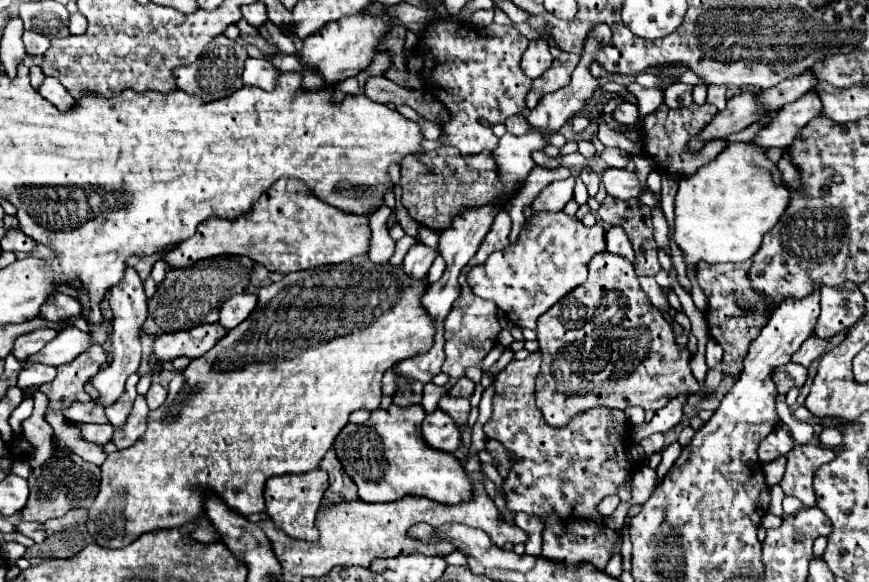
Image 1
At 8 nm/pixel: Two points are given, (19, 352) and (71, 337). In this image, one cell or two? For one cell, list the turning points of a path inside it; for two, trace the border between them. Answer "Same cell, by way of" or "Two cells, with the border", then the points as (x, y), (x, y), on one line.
Two cells, with the border (27, 362), (32, 356), (40, 352), (48, 342), (55, 340), (59, 333)

